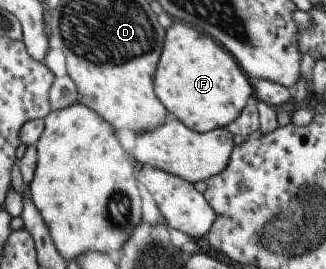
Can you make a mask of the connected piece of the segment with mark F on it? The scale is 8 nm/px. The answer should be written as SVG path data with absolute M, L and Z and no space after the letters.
M172 20L170 26L163 29L162 54L153 76L153 91L164 105L171 118L178 119L185 127L197 133L205 133L220 127L226 127L247 105L253 96L244 74L228 51L212 37L199 33L194 27L182 20Z

